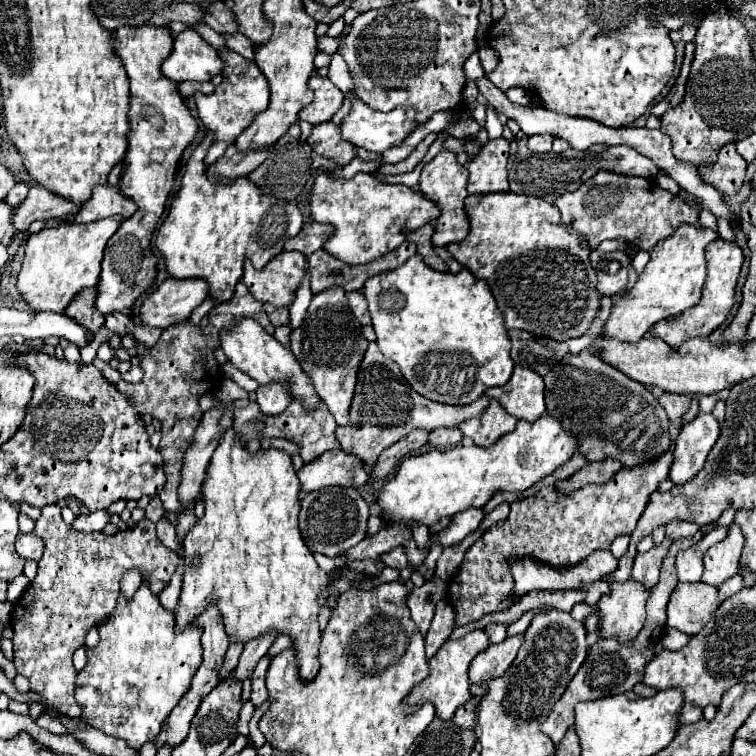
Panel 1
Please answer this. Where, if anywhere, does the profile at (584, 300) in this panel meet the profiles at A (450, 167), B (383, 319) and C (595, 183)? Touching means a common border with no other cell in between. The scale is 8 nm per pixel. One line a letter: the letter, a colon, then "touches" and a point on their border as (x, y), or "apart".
A: touches (468, 223)
B: touches (491, 292)
C: touches (570, 227)

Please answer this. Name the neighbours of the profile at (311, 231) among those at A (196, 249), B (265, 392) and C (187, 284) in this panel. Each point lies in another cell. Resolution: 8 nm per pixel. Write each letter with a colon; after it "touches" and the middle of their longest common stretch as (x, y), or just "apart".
A: touches (294, 236)
B: apart
C: apart

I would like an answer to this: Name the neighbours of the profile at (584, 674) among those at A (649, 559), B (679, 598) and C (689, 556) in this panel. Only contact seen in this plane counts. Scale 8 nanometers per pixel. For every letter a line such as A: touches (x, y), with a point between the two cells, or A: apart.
A: touches (661, 565)
B: touches (667, 603)
C: touches (679, 551)

